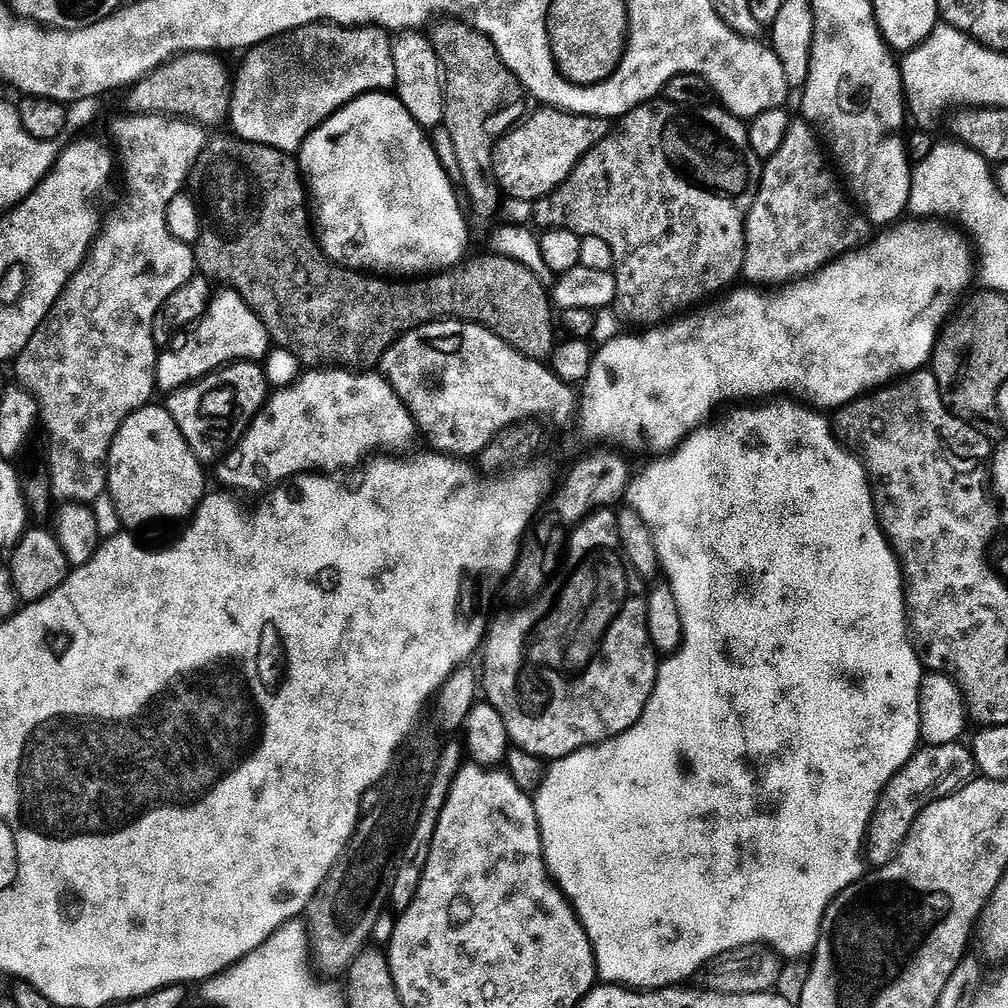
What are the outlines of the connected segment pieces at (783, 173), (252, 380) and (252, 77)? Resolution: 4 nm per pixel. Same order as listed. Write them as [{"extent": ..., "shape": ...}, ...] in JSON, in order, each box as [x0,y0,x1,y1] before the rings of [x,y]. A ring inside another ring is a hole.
[{"extent":[743,118,873,286],"shape":[[[804,118],[793,119],[777,152],[765,159],[762,164],[760,189],[754,198],[754,206],[746,218],[744,227],[746,250],[743,279],[752,286],[787,286],[805,278],[815,277],[820,269],[831,264],[833,260],[839,260],[864,248],[873,239],[872,231],[872,221],[853,203],[841,177],[834,171],[833,161],[817,129]]]},{"extent":[166,360,270,466],"shape":[[[242,360],[221,368],[219,372],[211,372],[187,388],[167,393],[166,407],[178,430],[182,430],[192,453],[201,464],[211,466],[227,454],[228,448],[235,449],[239,445],[269,395],[270,385],[265,369],[259,363]]]},{"extent":[230,22,395,154],"shape":[[[321,22],[307,24],[247,49],[240,69],[234,72],[230,125],[241,140],[274,146],[289,154],[299,153],[304,140],[316,127],[325,124],[335,112],[369,92],[395,89],[393,37],[375,26],[345,26]]]}]

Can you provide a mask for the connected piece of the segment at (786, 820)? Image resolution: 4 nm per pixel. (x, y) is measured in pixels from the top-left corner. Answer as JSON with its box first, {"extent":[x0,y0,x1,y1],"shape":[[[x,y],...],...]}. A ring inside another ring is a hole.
{"extent":[534,400,926,990],"shape":[[[780,400],[777,404],[764,404],[761,408],[740,408],[737,412],[722,417],[717,424],[705,423],[684,440],[675,451],[665,455],[668,456],[665,460],[654,461],[640,477],[637,475],[627,487],[627,503],[634,510],[638,510],[638,514],[642,514],[642,518],[648,523],[648,529],[652,531],[652,537],[654,538],[659,567],[662,572],[664,568],[665,574],[668,575],[667,583],[674,590],[674,598],[678,598],[678,610],[682,614],[684,640],[681,641],[679,648],[665,659],[668,661],[663,661],[660,664],[660,673],[656,679],[654,694],[650,698],[646,710],[642,710],[642,718],[638,721],[638,726],[634,726],[634,730],[626,730],[615,740],[606,740],[603,744],[596,744],[593,747],[578,750],[574,756],[551,761],[549,768],[552,769],[545,774],[540,789],[534,792],[534,803],[538,814],[538,822],[540,823],[542,842],[544,843],[544,861],[548,867],[548,872],[552,875],[556,885],[559,886],[560,891],[564,893],[564,897],[572,903],[572,909],[576,911],[576,917],[582,922],[596,955],[596,971],[599,979],[604,984],[627,986],[633,990],[675,988],[691,981],[698,966],[710,962],[716,956],[743,950],[749,946],[761,946],[760,944],[769,944],[773,948],[773,950],[771,949],[773,953],[781,952],[782,955],[789,956],[792,960],[798,959],[799,956],[811,957],[815,953],[816,943],[820,941],[820,927],[830,905],[843,892],[849,891],[853,886],[861,883],[859,880],[864,876],[864,864],[866,865],[868,832],[873,817],[880,807],[880,799],[884,795],[885,788],[921,747],[920,686],[924,683],[926,669],[922,663],[917,645],[910,639],[906,581],[902,565],[888,537],[884,535],[868,469],[857,457],[855,460],[851,456],[853,453],[843,443],[840,445],[836,441],[837,433],[834,428],[834,433],[832,433],[832,428],[828,425],[827,418],[824,417],[827,415],[823,411],[808,408],[803,408],[800,404],[791,404],[788,400]],[[642,722],[646,722],[658,736],[662,736],[664,742],[670,742],[672,746],[676,746],[678,750],[684,750],[684,752],[700,752],[700,758],[708,760],[708,792],[700,792],[700,800],[692,800],[692,808],[676,808],[676,800],[668,800],[668,792],[660,792],[660,760],[644,744]]]}

